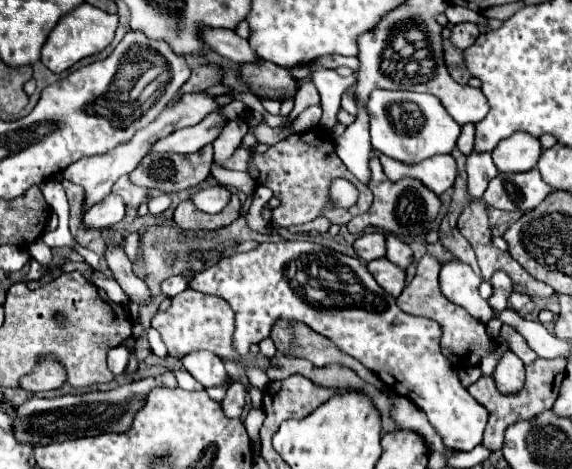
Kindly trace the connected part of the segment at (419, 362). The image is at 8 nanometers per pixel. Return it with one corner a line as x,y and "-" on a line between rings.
307,240
277,244
261,242
249,252
241,252
231,258
221,258
219,262
211,264
201,272
183,270
181,276
187,280
187,286
191,290
221,296
231,304
235,312
235,346
241,356
249,350
251,342
259,342
267,336
267,326
271,326
277,318
295,318
299,322
305,322
317,334
329,338
341,352
357,358
365,368
373,370
393,392
417,404
427,414
429,422
437,428
449,448
471,450
473,446
477,446
477,442
481,442
489,412
485,406
481,406
467,394
465,386
457,376
457,370
441,354
441,326
431,318
413,316
399,310
395,298
375,282
375,278
369,274
367,266
359,258
339,254
323,244

